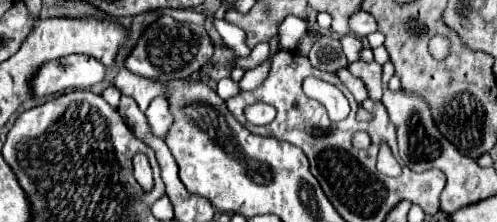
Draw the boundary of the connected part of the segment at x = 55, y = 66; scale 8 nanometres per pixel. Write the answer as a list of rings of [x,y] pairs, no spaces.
[[[70,54],[50,64],[44,64],[34,78],[32,96],[46,96],[68,92],[74,88],[88,88],[102,82],[106,76],[106,66],[96,58],[84,54]]]

